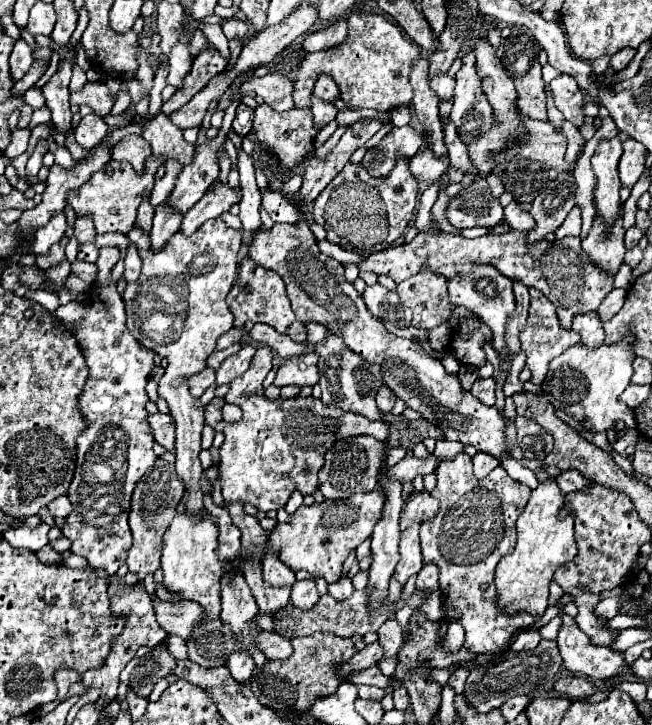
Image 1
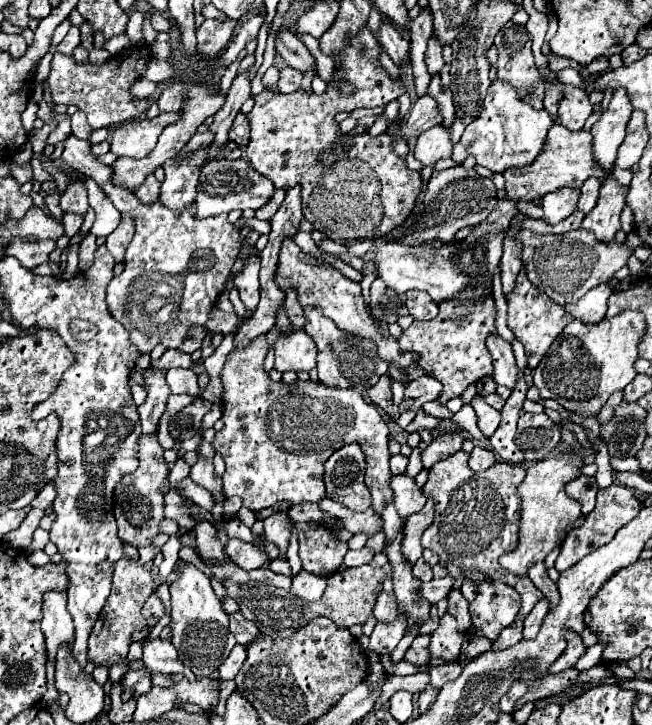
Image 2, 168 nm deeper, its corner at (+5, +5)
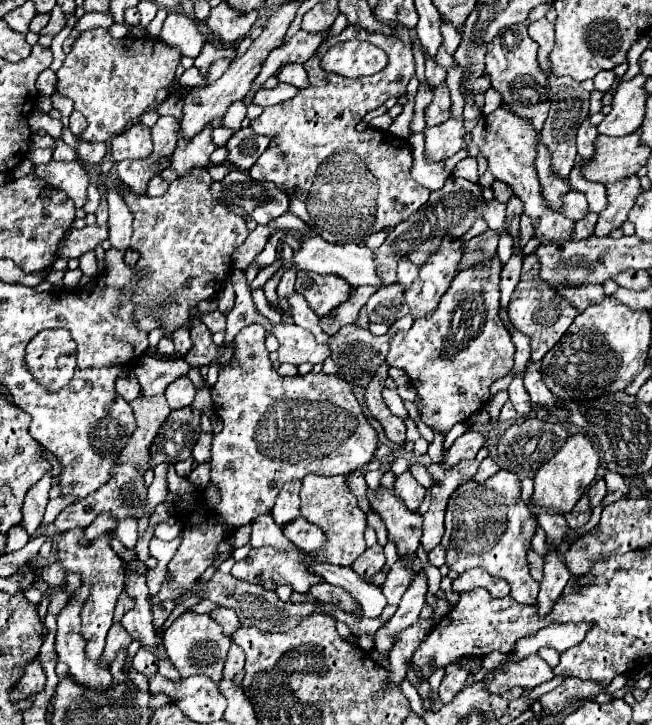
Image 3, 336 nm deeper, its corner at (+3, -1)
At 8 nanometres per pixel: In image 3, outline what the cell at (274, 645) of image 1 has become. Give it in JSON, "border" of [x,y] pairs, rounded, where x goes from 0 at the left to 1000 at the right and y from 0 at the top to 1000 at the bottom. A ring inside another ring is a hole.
{"border":[[[336,839],[336,841],[324,844],[324,850],[330,850],[330,855],[342,866],[342,874],[348,874],[348,877],[357,877],[370,866],[370,858],[360,850],[360,844],[354,844],[354,839]]]}

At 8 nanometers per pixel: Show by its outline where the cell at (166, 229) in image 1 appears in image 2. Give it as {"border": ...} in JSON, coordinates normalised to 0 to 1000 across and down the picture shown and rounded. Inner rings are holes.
{"border":[[[311,201],[308,207],[299,207],[296,212],[290,212],[284,223],[271,223],[271,218],[262,218],[259,223],[250,226],[253,251],[247,254],[244,276],[256,287],[275,292],[296,279],[305,237],[314,229],[314,207],[321,207],[321,201]]]}

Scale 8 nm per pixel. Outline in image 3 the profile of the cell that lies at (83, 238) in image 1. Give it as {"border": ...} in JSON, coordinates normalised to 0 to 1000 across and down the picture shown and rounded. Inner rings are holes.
{"border":[[[75,223],[72,229],[57,229],[54,240],[60,248],[97,262],[115,279],[115,287],[130,284],[137,243],[121,223]]]}

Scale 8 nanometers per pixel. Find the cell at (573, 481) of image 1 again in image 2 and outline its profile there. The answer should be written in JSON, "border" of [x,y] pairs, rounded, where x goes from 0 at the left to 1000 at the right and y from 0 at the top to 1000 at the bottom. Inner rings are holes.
{"border":[[[891,657],[879,665],[870,668],[870,681],[873,687],[885,690],[891,695],[891,709],[900,712],[910,698],[913,698],[913,684],[916,684],[916,668],[913,668],[913,659],[903,659],[903,657]]]}

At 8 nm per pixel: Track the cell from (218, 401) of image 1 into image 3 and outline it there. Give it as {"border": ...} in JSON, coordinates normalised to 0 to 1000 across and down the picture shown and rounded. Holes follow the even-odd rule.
{"border":[[[293,560],[265,566],[238,601],[238,610],[232,612],[232,646],[244,637],[271,640],[278,634],[287,634],[293,629],[299,607],[308,599],[305,579],[308,568]]]}

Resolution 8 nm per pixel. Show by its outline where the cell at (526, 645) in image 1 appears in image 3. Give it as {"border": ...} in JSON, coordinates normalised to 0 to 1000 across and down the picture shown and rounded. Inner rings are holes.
{"border":[[[842,764],[842,770],[836,772],[836,797],[830,803],[830,814],[827,814],[827,847],[839,850],[851,833],[851,828],[860,822],[863,808],[873,800],[873,789],[870,783],[854,772],[854,764]]]}

